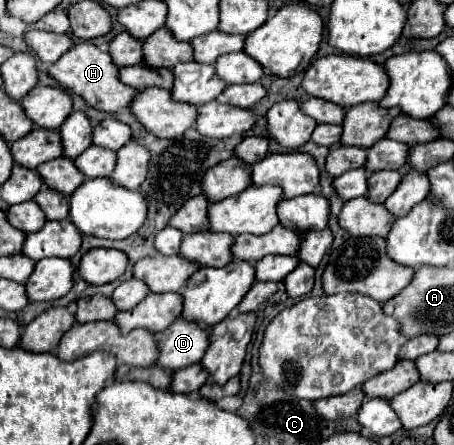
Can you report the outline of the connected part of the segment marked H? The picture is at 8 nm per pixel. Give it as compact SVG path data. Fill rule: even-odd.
M91 42L75 44L67 54L63 54L61 60L57 60L49 74L67 90L83 96L89 106L103 110L103 112L119 112L127 108L139 90L133 90L131 86L125 86L119 82L119 66L113 62L109 52L101 52Z

